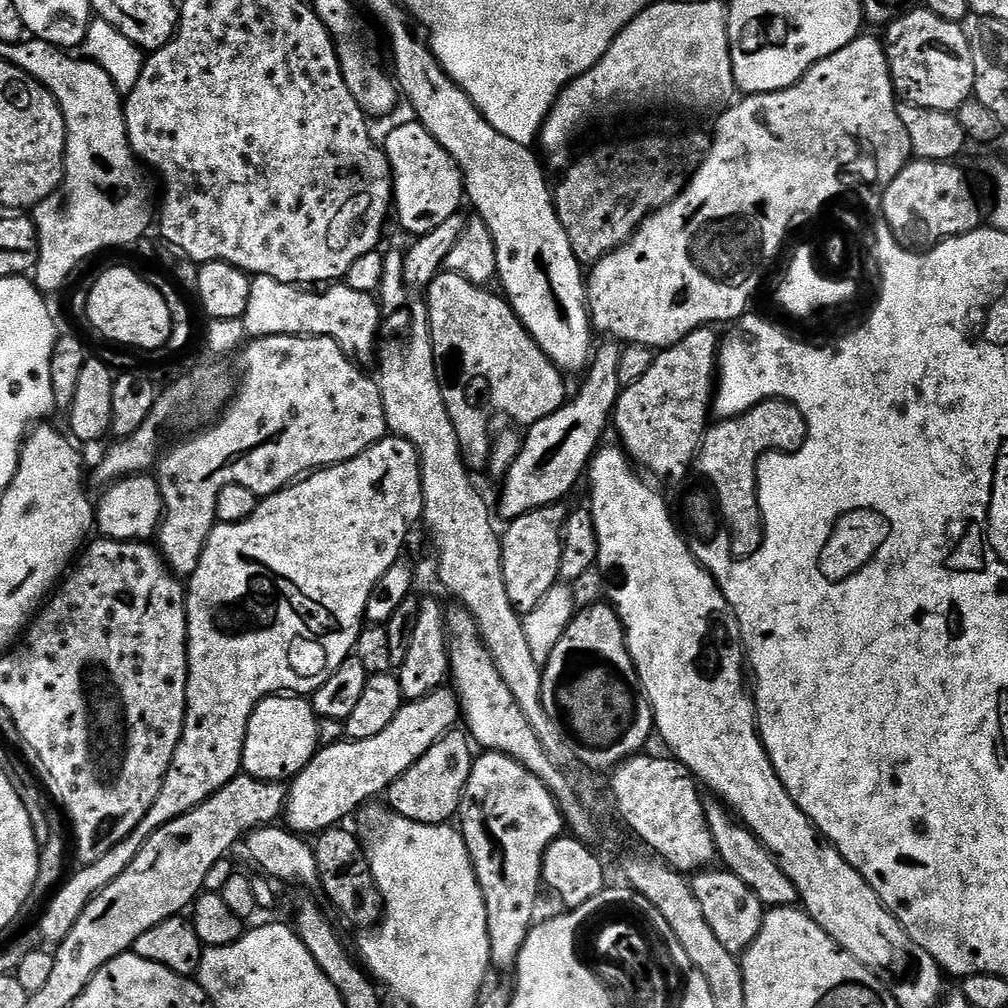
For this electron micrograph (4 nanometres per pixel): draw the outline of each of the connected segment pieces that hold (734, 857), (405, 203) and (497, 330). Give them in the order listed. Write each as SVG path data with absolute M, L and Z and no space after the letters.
M705 799L704 813L710 830L710 838L714 838L719 863L724 863L721 865L727 871L742 878L742 882L746 882L746 886L750 886L750 890L754 890L758 902L762 902L765 909L793 907L798 900L794 882L790 882L790 878L786 878L786 870L782 870L782 866L778 866L775 858L764 848L764 843L749 828L741 826L735 815L719 799Z
M418 122L400 124L388 132L388 137L382 140L384 155L392 168L392 198L394 201L394 216L400 219L400 224L409 232L409 237L425 236L430 230L437 228L446 218L457 215L461 211L460 203L465 203L464 176L454 162L450 153L437 142Z
M441 270L426 289L428 310L428 331L432 334L436 377L450 414L454 430L458 434L460 451L463 452L469 469L476 470L489 463L494 443L493 433L488 433L488 419L493 408L505 412L512 420L523 426L531 426L542 418L554 414L566 403L564 396L565 373L557 368L555 362L534 342L531 334L522 326L516 311L503 295L488 292L487 287L471 284L466 278L447 270Z

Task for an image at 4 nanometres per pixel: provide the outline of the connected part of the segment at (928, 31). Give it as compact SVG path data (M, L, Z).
M923 6L913 7L887 25L888 69L892 75L892 86L901 101L930 110L955 113L973 99L976 91L976 75L974 74L972 41L969 33L964 33L960 28L963 27L957 21L938 18L938 14L928 11Z

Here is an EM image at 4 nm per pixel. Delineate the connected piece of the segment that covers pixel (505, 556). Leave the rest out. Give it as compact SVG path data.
M563 503L552 504L549 508L539 508L533 512L522 514L511 521L508 528L503 529L500 549L502 550L502 578L506 578L506 594L510 594L510 602L521 613L529 612L542 598L546 598L546 590L550 590L560 580L560 563L562 562L562 538L564 537L564 518L566 508Z

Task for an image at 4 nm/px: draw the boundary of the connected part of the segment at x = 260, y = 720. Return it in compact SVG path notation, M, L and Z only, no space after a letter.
M273 694L261 700L248 720L242 768L256 780L288 782L313 760L320 747L320 720L311 703L296 694Z

